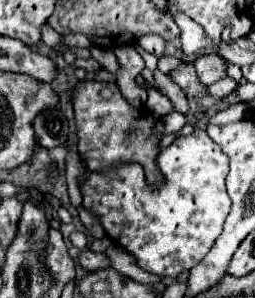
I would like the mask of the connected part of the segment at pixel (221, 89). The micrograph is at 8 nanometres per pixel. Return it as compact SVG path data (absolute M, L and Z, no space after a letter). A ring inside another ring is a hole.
M226 76L224 80L218 80L218 82L214 82L212 86L208 86L210 96L214 96L214 98L228 96L228 94L230 94L234 88L236 88L236 80L232 80L230 76Z

